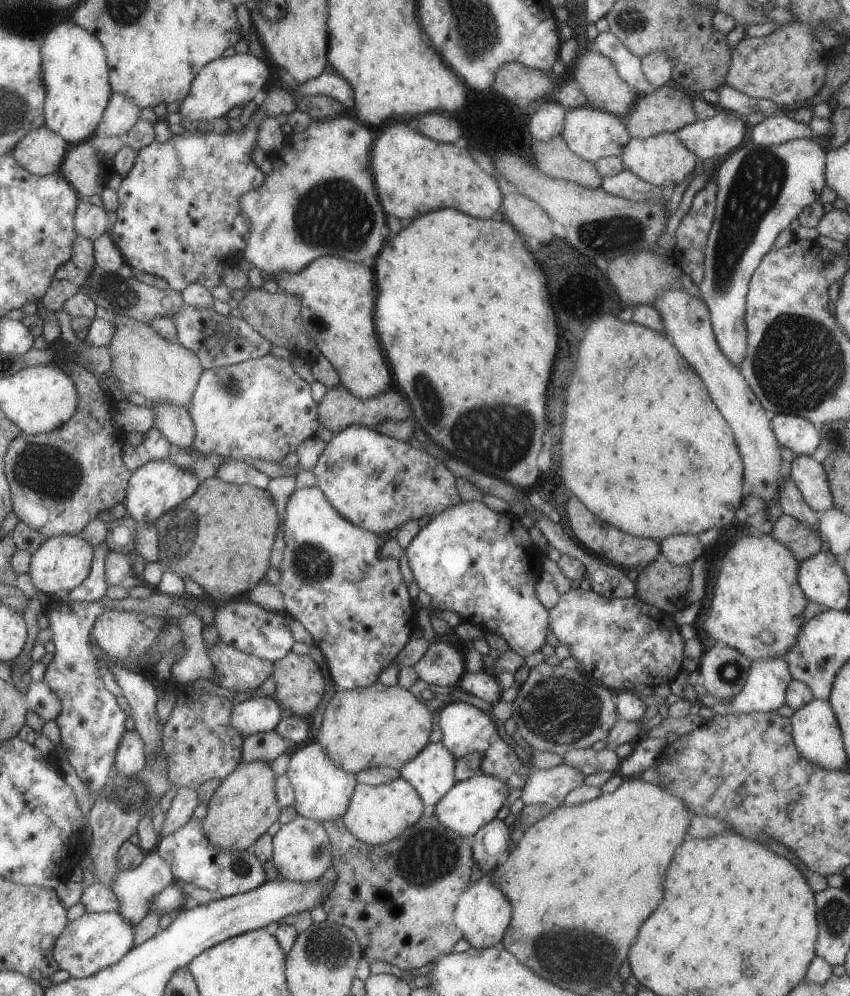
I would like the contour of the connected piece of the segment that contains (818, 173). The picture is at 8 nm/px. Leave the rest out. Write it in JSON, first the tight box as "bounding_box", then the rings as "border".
{"bounding_box":[698,137,827,368],"border":[[[818,137],[801,138],[783,142],[779,145],[746,144],[732,152],[724,162],[716,168],[713,179],[719,186],[713,227],[709,232],[705,248],[705,276],[698,285],[702,300],[708,305],[713,331],[719,347],[726,358],[738,368],[747,353],[747,326],[745,312],[747,309],[747,294],[751,276],[761,263],[763,256],[771,250],[776,238],[782,230],[796,220],[802,210],[816,202],[826,186],[827,152],[820,144]]]}

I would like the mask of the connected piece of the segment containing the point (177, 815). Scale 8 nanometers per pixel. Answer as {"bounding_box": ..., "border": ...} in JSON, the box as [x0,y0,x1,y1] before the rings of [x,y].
{"bounding_box":[160,787,201,838],"border":[[[190,787],[179,788],[167,811],[160,838],[176,832],[185,825],[193,817],[195,808],[200,804],[201,802],[195,789]]]}

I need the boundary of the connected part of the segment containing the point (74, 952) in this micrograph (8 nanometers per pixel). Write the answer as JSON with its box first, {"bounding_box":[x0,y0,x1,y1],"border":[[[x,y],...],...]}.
{"bounding_box":[53,912,135,979],"border":[[[118,912],[84,913],[80,918],[69,921],[59,934],[53,948],[53,957],[59,968],[69,972],[70,977],[83,979],[124,958],[133,948],[134,933],[135,928]]]}

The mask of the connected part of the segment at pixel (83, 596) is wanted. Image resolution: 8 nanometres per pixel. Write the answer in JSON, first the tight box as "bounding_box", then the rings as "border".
{"bounding_box":[68,541,109,603],"border":[[[104,541],[93,549],[90,574],[80,586],[68,591],[69,600],[88,600],[90,603],[98,601],[105,595],[106,589],[109,587],[105,579],[105,562],[109,549],[104,545]]]}

